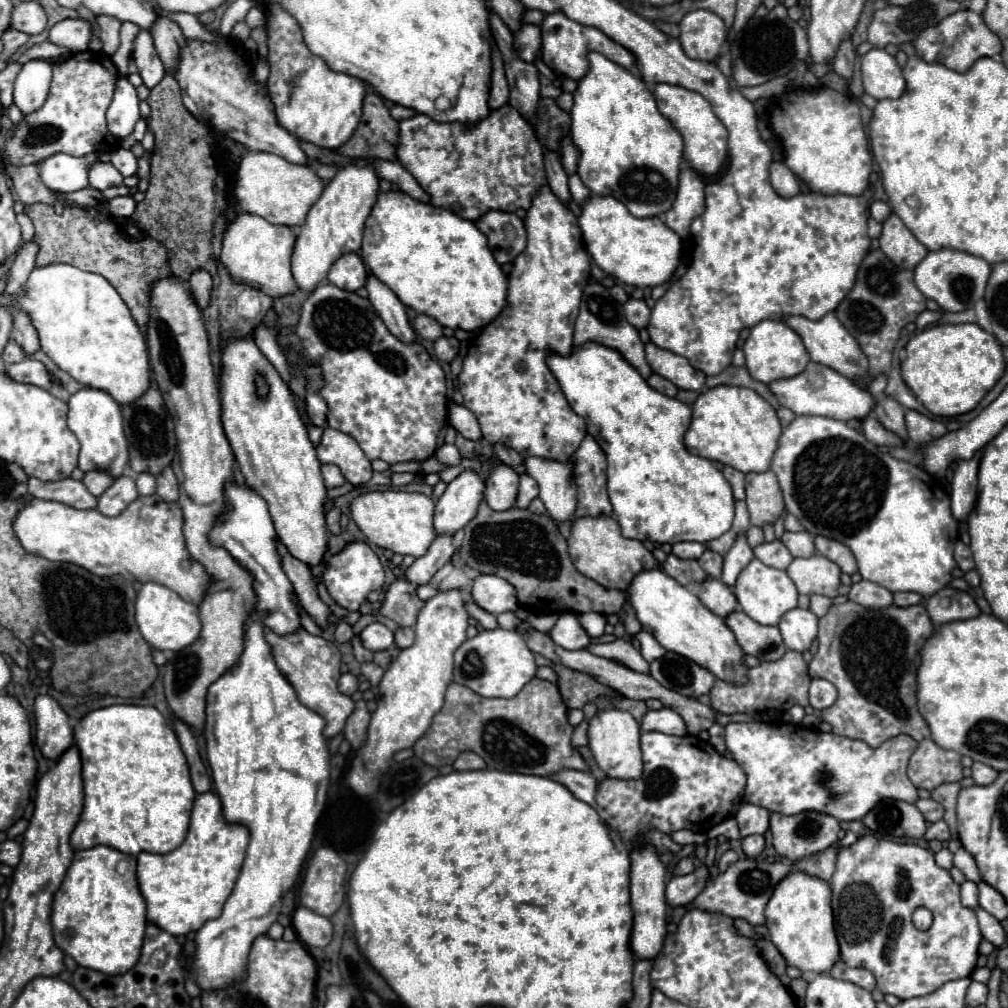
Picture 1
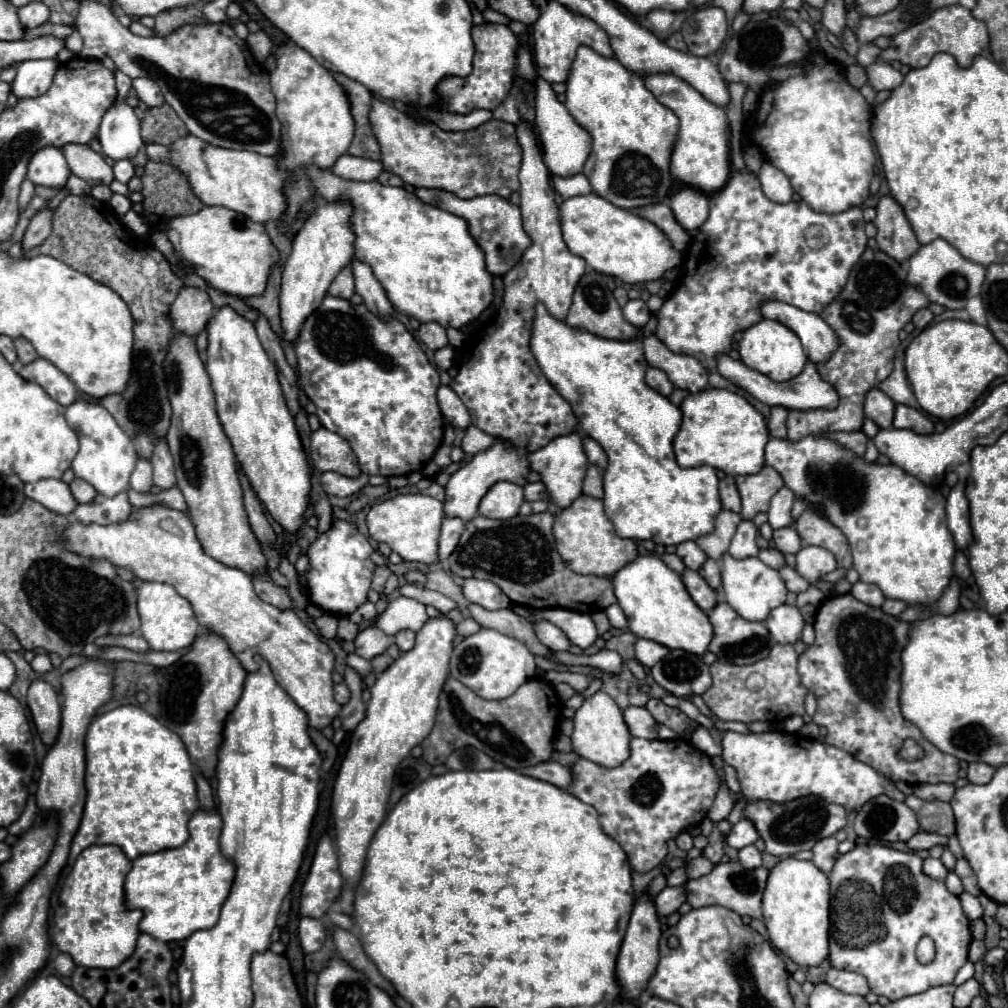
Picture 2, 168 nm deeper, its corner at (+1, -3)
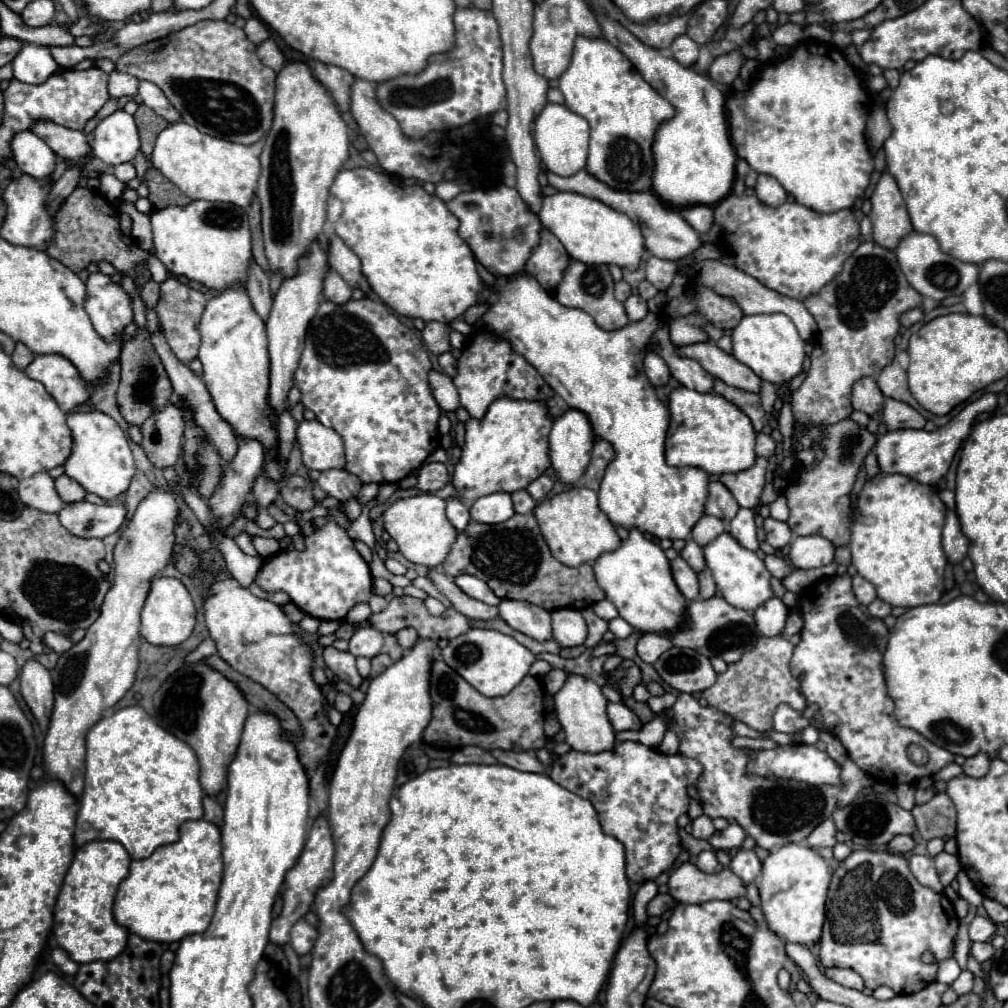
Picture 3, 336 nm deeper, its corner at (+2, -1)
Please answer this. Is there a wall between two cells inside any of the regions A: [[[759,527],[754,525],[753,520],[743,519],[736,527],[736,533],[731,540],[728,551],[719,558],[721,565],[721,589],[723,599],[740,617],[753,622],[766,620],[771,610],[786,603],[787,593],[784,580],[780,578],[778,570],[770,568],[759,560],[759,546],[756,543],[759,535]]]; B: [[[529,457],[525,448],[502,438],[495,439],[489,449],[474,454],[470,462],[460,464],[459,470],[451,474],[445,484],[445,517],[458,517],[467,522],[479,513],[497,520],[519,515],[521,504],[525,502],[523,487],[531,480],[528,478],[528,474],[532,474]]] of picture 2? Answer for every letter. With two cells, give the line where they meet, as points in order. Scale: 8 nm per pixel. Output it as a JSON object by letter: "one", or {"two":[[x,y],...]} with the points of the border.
{"A":{"two":[[727,552],[736,558],[756,557]]},"B":{"two":[[523,486],[511,481],[497,481],[481,498],[477,506],[479,512]]}}

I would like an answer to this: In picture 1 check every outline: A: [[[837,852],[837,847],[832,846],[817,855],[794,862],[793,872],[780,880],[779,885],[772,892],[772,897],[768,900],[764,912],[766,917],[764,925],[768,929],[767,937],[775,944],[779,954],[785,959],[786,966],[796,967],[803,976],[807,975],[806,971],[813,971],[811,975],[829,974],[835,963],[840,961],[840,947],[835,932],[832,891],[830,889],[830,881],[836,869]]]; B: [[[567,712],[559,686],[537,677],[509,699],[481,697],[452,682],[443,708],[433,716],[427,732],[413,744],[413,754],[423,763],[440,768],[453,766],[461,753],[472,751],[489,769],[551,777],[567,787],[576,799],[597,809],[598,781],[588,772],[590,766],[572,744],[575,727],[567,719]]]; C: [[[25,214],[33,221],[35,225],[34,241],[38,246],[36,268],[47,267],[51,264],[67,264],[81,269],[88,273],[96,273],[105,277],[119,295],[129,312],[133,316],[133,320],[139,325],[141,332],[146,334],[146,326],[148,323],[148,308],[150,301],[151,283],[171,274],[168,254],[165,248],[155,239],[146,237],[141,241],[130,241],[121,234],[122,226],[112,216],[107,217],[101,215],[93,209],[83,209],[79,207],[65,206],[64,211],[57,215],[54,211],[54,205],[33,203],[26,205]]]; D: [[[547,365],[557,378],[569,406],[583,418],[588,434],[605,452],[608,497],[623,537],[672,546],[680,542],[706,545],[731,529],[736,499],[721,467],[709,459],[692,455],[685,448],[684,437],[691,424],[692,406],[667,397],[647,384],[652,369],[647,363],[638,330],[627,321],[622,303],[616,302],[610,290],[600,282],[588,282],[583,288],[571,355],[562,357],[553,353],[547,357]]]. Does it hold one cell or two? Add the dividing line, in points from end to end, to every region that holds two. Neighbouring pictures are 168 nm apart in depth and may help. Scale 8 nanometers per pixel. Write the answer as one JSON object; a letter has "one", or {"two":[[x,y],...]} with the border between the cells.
{"A":{"two":[[793,870],[814,875],[829,882]]},"B":{"two":[[587,772],[563,768],[551,777]]},"C":"one","D":{"two":[[574,347],[591,341],[613,348],[645,379]]}}

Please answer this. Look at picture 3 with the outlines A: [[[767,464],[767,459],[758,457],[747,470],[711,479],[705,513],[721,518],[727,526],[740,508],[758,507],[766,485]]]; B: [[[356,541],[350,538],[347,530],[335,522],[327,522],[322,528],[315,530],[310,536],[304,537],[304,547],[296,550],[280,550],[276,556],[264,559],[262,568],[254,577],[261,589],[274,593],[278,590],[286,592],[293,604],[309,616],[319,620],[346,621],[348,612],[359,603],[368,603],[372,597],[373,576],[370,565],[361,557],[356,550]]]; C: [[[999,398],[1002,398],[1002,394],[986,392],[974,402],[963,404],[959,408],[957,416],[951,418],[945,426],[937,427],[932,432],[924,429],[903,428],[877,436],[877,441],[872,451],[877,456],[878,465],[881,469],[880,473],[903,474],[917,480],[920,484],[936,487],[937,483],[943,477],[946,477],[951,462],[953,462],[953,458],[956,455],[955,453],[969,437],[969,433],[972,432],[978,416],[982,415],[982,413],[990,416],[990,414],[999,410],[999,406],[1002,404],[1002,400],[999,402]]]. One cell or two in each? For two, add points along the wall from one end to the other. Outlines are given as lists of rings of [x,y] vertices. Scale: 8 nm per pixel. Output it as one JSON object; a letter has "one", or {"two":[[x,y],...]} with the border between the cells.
{"A":{"two":[[718,478],[730,493],[740,507]]},"B":"one","C":"one"}

